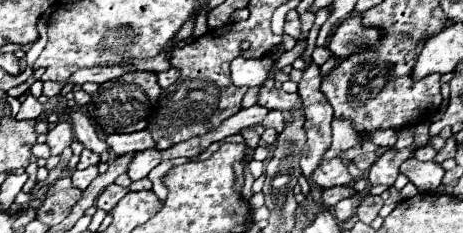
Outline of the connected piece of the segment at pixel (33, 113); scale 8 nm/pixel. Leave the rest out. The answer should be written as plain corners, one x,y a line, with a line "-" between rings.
29,93
29,95
25,95
25,99
21,103
21,109
17,113
17,119
39,119
41,113
43,113
41,103

